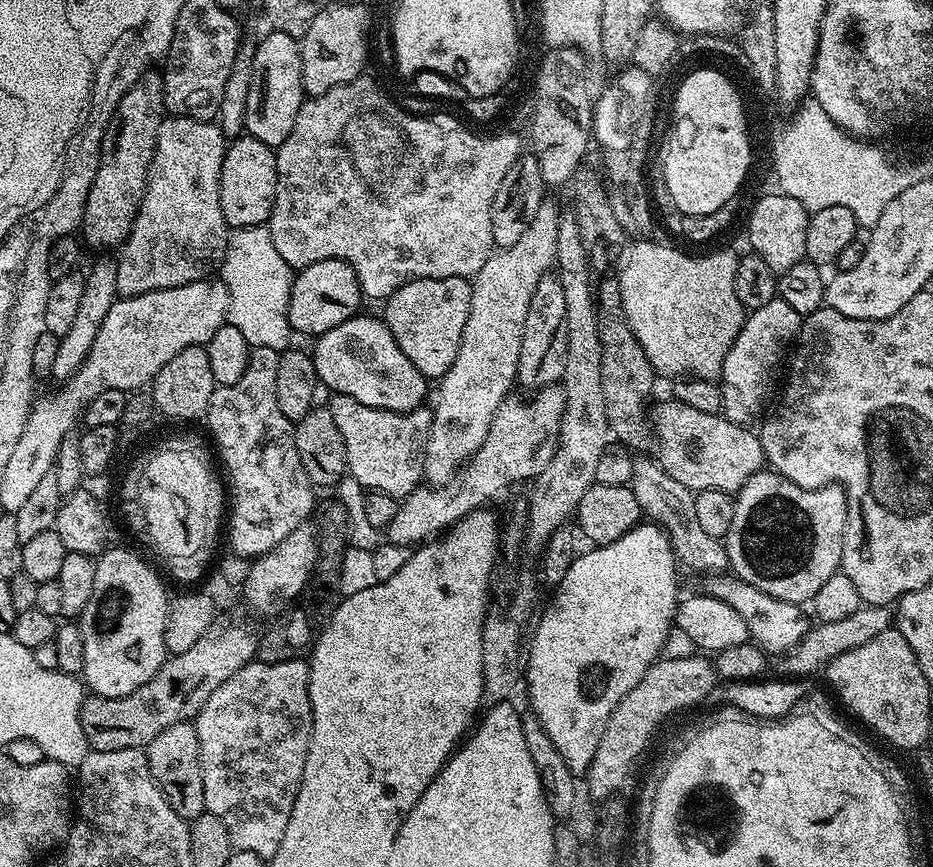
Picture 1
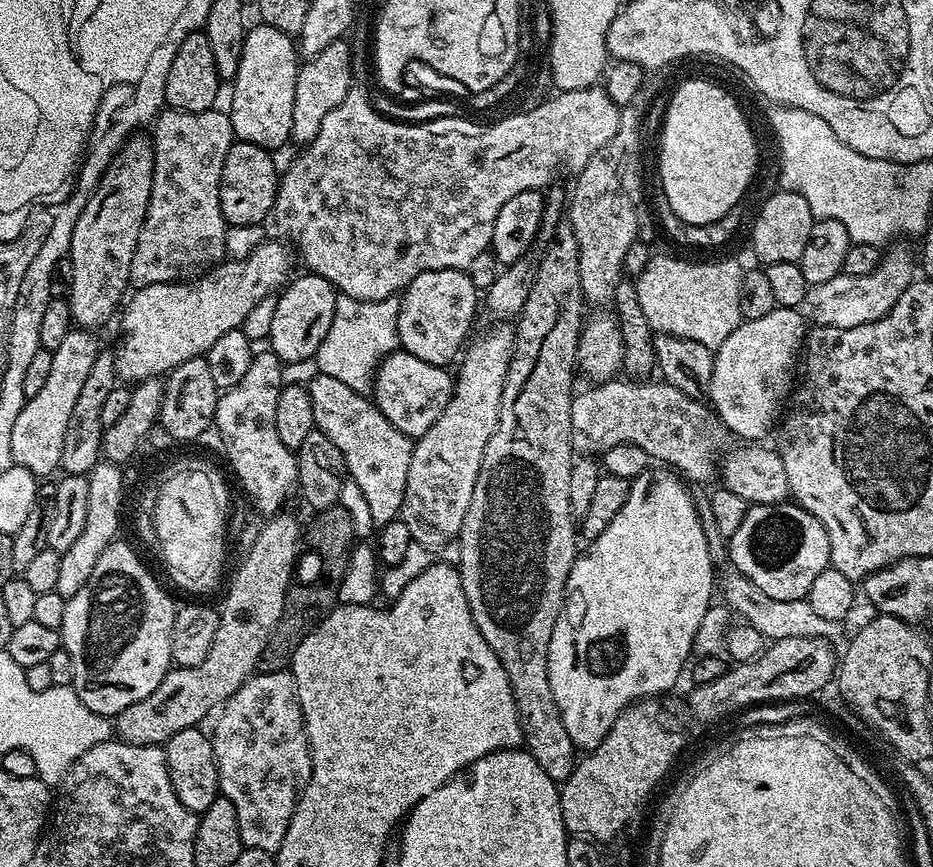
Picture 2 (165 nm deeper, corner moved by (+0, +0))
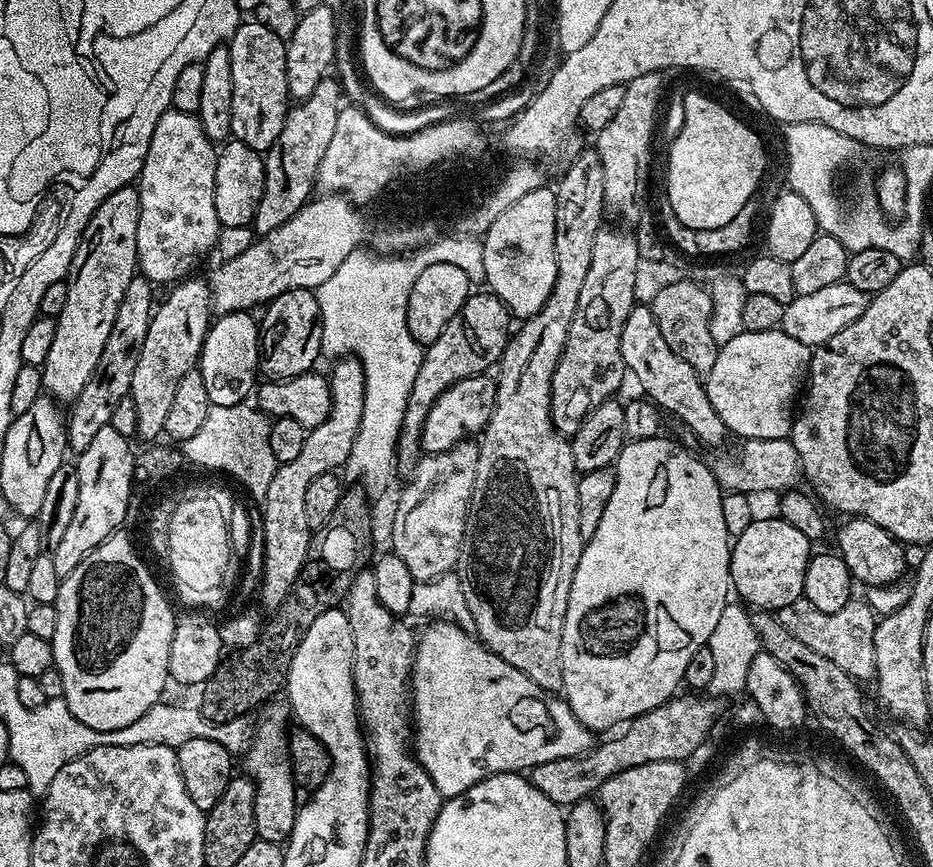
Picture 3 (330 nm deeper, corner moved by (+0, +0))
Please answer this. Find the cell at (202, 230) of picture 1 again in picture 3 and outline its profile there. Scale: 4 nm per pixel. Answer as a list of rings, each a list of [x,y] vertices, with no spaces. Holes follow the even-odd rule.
[[[169,110],[162,114],[162,118],[158,118],[158,126],[154,126],[154,138],[150,138],[150,150],[146,150],[146,162],[140,171],[140,179],[138,187],[140,189],[140,213],[138,214],[138,250],[136,251],[136,263],[138,265],[139,275],[145,276],[154,286],[171,286],[185,278],[191,277],[192,272],[200,264],[200,259],[212,252],[219,242],[219,234],[221,230],[218,222],[218,210],[214,210],[214,170],[216,169],[216,153],[217,145],[206,134],[206,130],[202,130],[200,119],[190,112],[178,112]]]

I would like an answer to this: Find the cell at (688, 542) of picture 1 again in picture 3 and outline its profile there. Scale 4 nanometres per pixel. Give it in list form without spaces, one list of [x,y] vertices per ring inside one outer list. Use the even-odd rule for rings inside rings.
[[[803,598],[782,606],[778,613],[779,620],[790,633],[794,634],[803,645],[810,646],[817,654],[830,658],[846,674],[857,682],[875,681],[876,663],[874,662],[874,630],[878,619],[871,605],[863,599],[853,599],[851,604],[842,606],[834,614],[825,614]]]

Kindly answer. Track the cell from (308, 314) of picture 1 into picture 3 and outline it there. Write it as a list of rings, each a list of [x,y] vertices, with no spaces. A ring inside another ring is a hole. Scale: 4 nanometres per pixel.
[[[299,288],[290,290],[278,298],[274,298],[272,303],[263,309],[262,316],[262,372],[265,377],[285,380],[291,376],[297,376],[309,371],[316,359],[321,359],[320,351],[320,311],[316,301],[315,291],[311,288]]]

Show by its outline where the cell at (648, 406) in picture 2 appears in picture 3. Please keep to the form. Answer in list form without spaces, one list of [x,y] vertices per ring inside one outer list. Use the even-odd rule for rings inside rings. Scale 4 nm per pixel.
[[[747,438],[739,441],[733,452],[721,451],[716,461],[711,461],[712,473],[716,475],[724,492],[776,492],[783,494],[795,489],[799,480],[802,480],[800,470],[800,459],[794,450],[791,439],[766,438],[765,440],[749,440]]]

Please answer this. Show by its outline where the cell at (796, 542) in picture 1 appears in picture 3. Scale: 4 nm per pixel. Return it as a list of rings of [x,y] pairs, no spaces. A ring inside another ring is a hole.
[[[756,518],[731,545],[732,588],[749,609],[776,614],[782,606],[790,606],[790,602],[803,597],[806,566],[814,555],[814,544],[802,530],[779,518]]]

